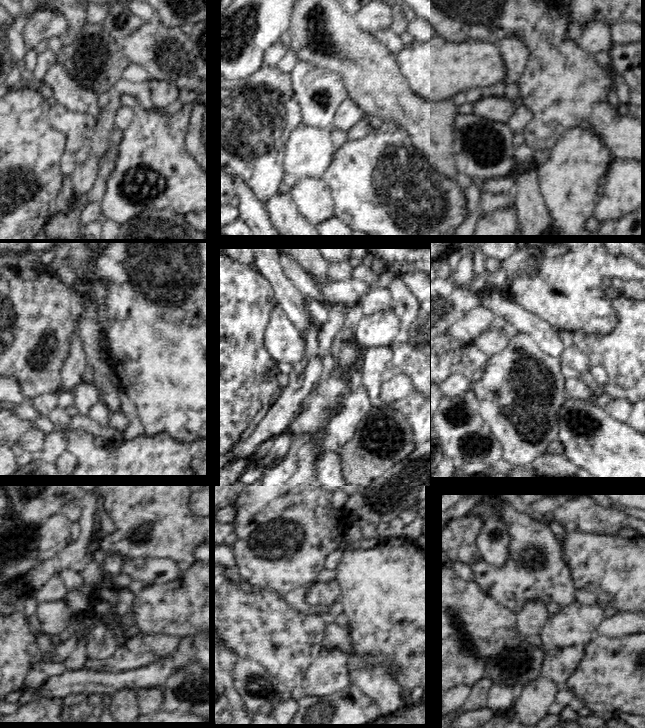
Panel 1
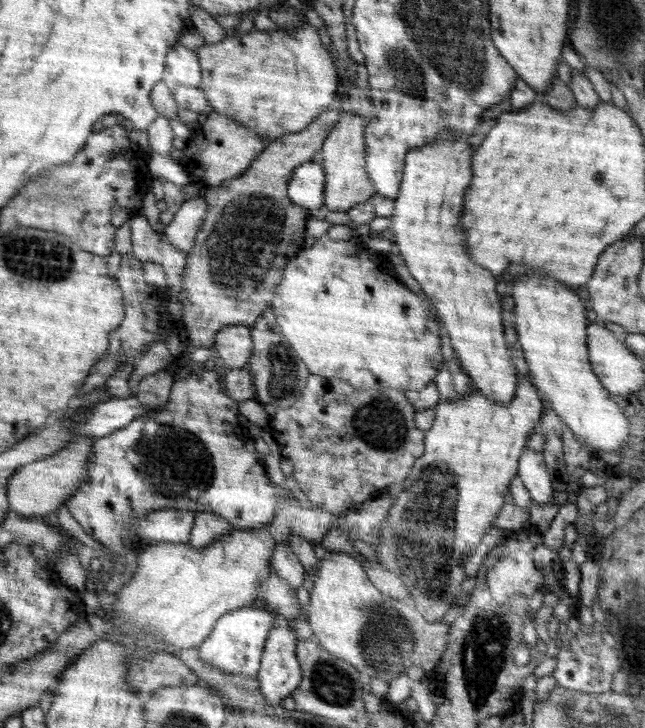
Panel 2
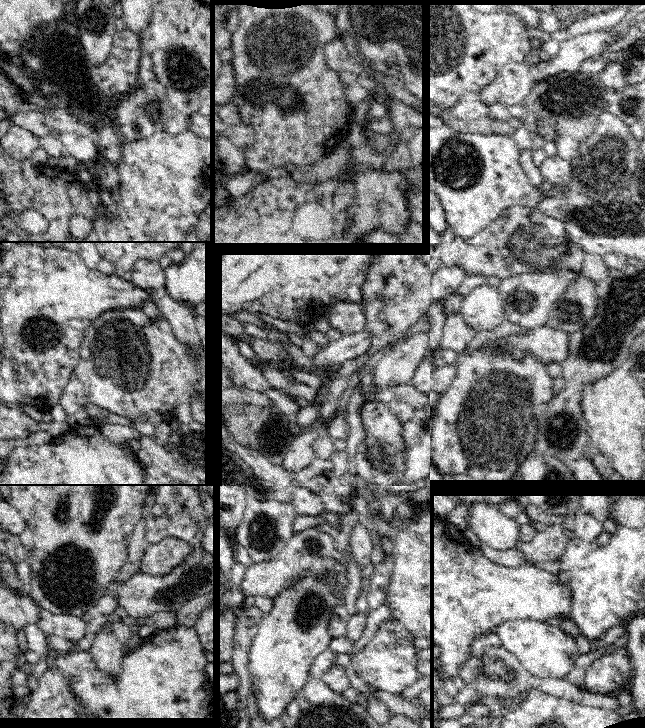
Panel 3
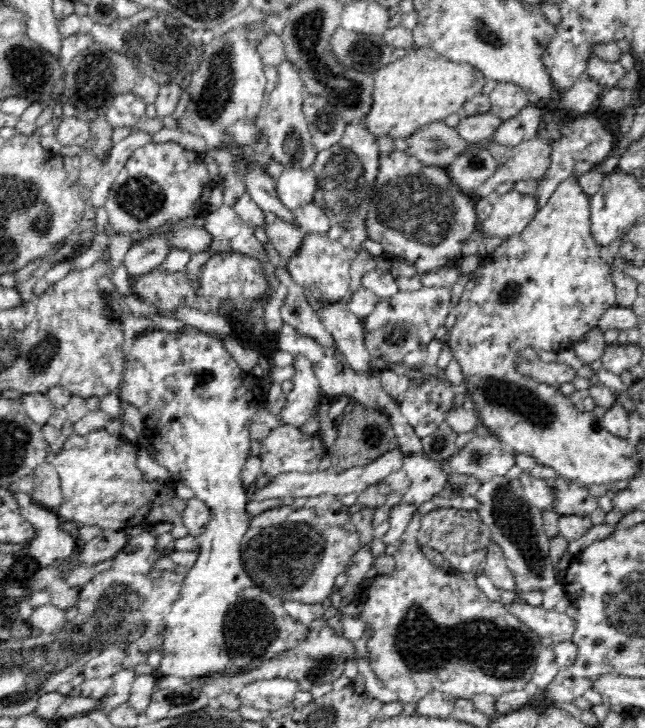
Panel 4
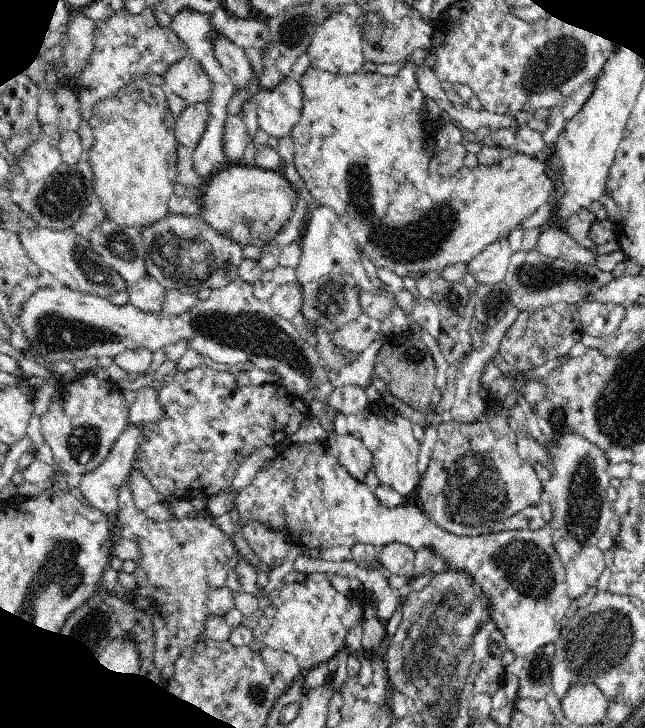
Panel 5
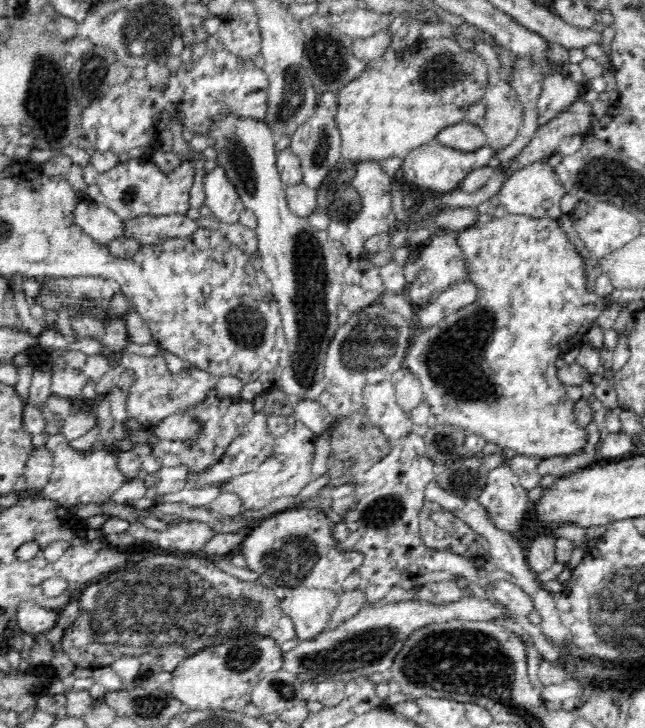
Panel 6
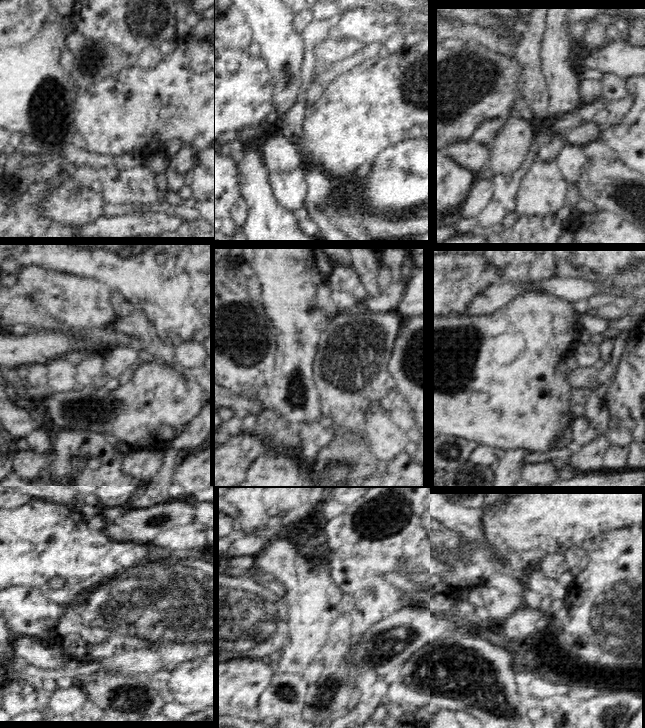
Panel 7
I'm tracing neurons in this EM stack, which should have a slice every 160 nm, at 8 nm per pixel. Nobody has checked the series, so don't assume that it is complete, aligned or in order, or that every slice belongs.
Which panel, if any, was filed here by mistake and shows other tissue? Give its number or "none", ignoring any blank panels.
2

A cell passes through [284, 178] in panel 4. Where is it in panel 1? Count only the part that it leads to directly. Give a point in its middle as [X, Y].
[311, 195]

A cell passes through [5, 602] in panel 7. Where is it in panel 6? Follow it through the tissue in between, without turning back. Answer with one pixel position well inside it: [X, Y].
[32, 619]

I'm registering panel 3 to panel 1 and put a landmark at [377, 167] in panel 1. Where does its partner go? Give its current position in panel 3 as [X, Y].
[516, 376]

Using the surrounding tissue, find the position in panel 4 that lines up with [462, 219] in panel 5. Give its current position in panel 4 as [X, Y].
[518, 413]

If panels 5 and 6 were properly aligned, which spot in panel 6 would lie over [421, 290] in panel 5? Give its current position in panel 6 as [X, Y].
[436, 413]

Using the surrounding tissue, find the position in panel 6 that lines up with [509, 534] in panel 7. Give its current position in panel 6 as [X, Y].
[512, 526]

